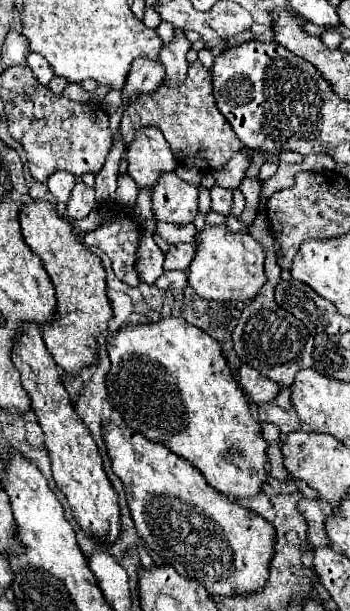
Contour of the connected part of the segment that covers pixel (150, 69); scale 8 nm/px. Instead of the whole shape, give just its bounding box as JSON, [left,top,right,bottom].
[122,58,162,106]

